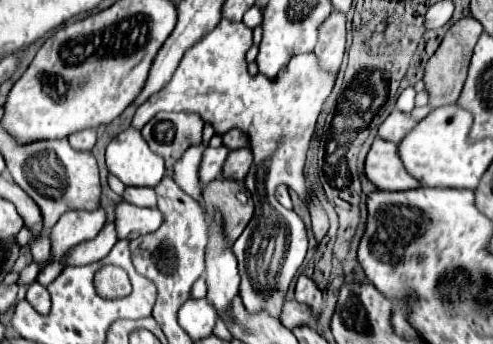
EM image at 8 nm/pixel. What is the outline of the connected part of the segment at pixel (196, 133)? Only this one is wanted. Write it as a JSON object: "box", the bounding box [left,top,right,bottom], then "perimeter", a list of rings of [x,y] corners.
{"box":[141,113,203,169],"perimeter":[[[157,113],[143,129],[141,135],[149,147],[161,155],[167,169],[173,169],[173,161],[189,149],[189,145],[201,143],[203,121],[195,113]]]}

